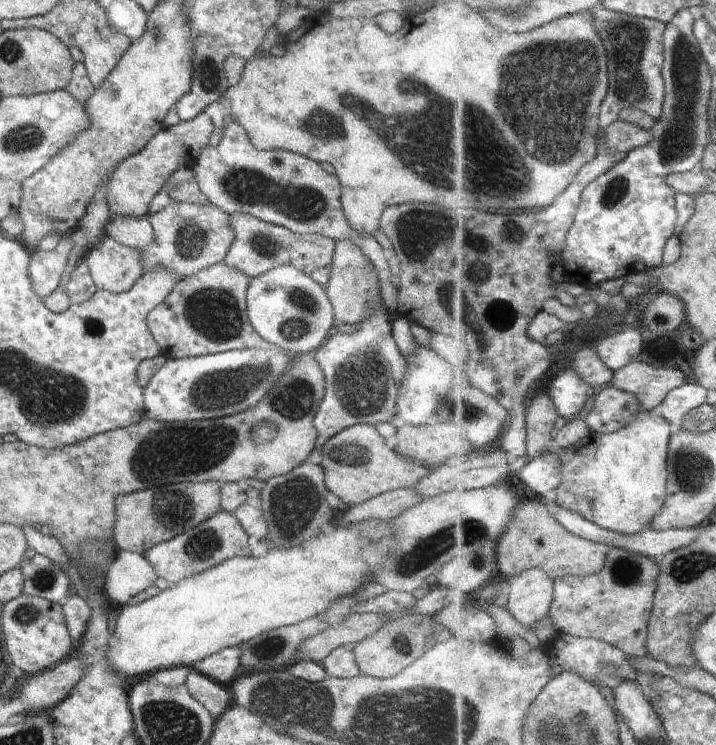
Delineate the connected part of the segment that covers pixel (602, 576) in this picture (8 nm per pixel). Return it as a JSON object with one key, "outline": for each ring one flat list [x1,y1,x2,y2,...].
{"outline":[[613,548,605,569,599,573,587,577,565,576,555,581,550,620,558,632,609,642,633,658,651,656,647,642,659,590,659,564,658,559]]}

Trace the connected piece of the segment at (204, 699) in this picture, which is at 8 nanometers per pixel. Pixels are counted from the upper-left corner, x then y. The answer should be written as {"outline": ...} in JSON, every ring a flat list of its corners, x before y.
{"outline":[[191,669,188,673,185,686,192,698,200,702,215,718,224,714,224,711,229,709,230,701,233,700,229,686,212,680,196,669]]}

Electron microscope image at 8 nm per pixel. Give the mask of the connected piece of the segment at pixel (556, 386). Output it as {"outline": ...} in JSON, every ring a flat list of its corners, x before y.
{"outline":[[570,367,555,378,550,394,561,416,572,420,584,411,591,390,591,384,574,367]]}

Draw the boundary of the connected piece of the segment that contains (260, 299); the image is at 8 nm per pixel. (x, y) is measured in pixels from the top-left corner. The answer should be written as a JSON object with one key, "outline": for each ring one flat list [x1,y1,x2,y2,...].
{"outline":[[282,265,250,279,246,310,251,325,266,342,294,356,322,346,335,325,325,287,292,265]]}

